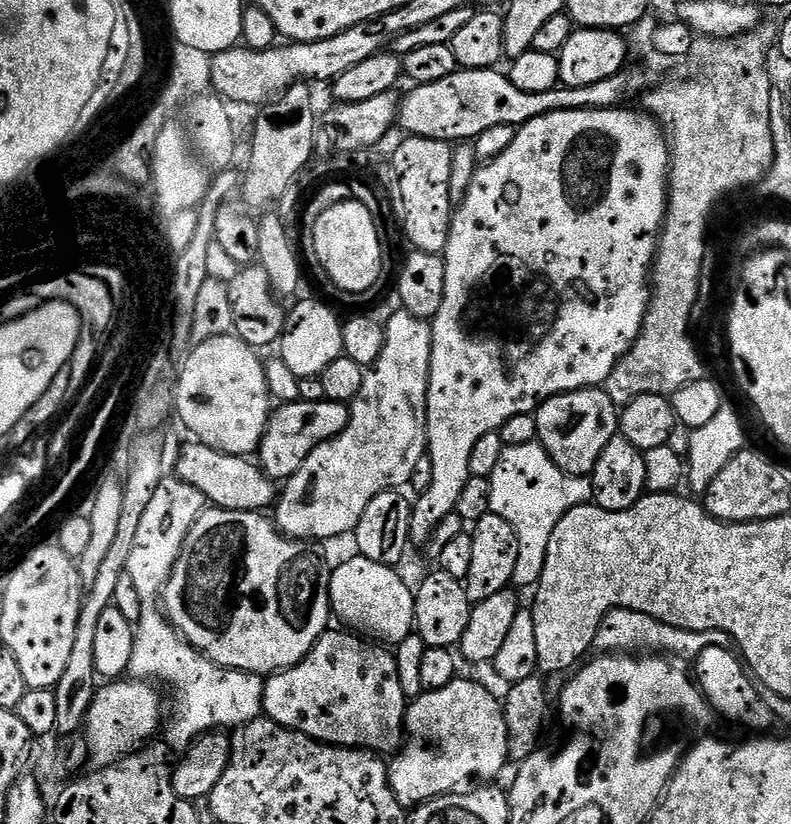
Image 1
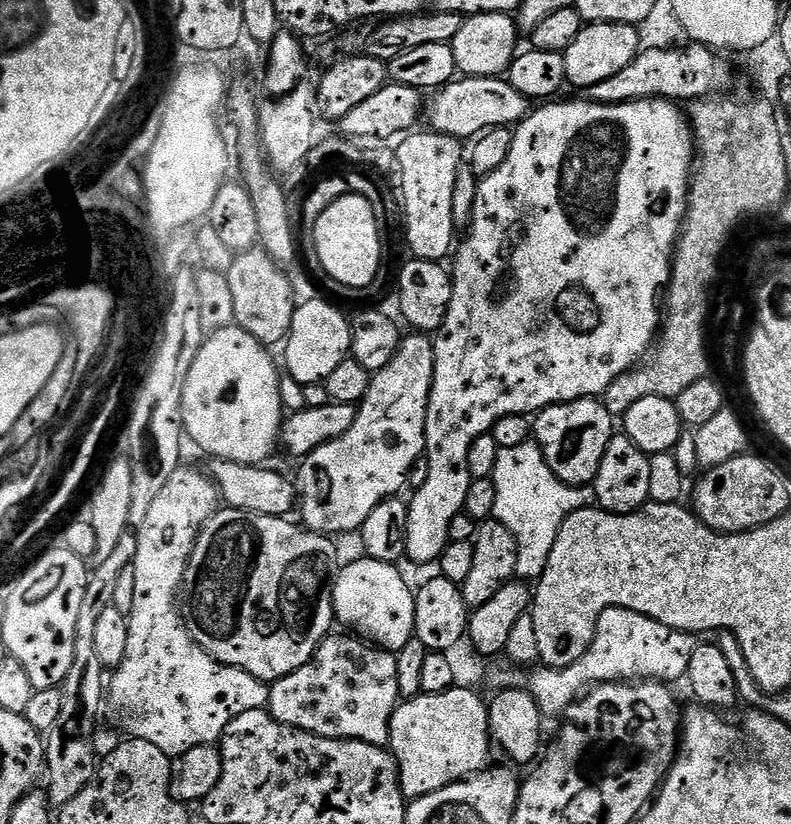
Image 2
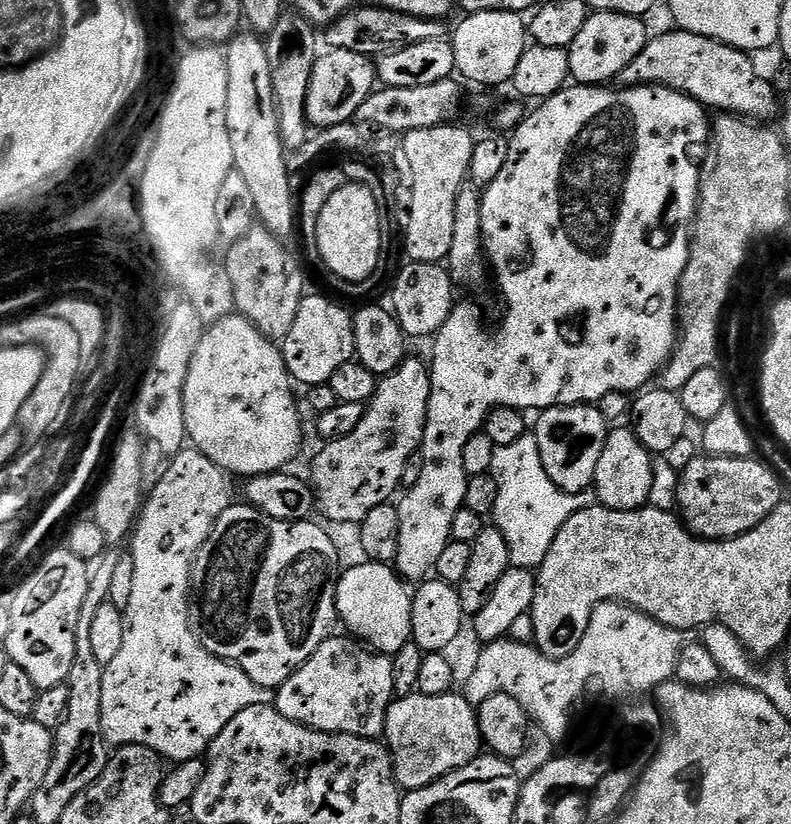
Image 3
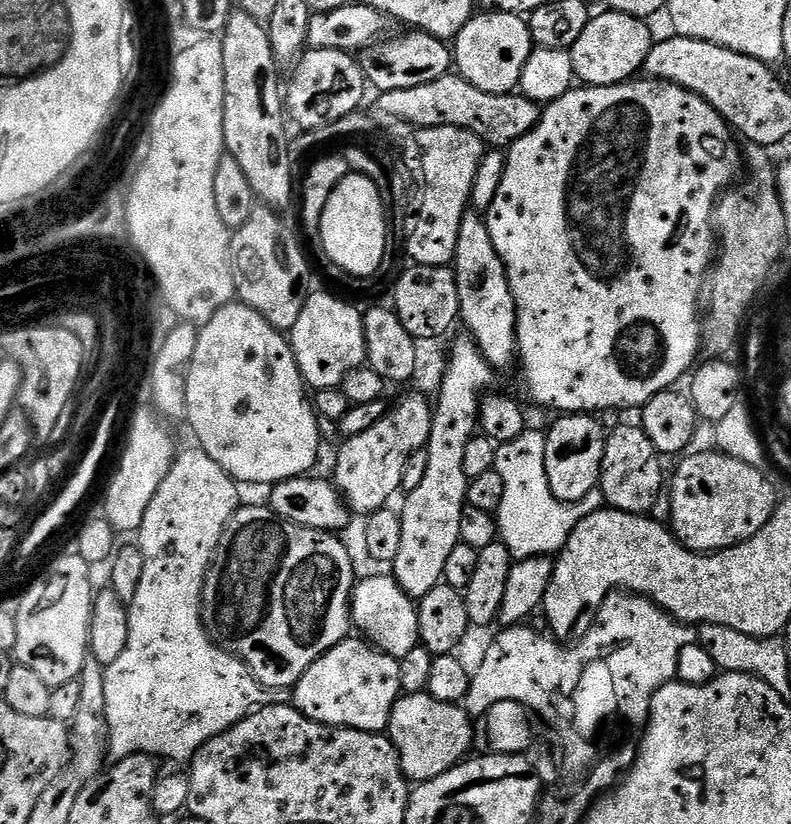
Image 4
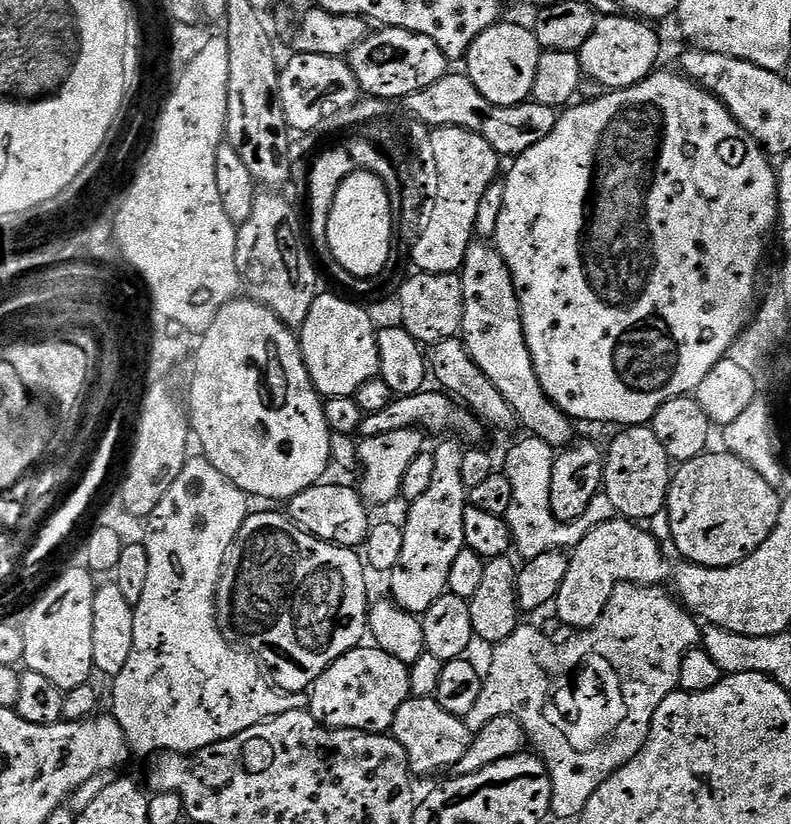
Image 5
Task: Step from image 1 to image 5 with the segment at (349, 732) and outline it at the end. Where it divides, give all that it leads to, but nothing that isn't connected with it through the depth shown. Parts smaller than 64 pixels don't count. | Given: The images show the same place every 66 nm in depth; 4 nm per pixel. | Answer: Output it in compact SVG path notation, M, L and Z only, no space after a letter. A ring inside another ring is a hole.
M357 646L331 660L312 681L306 696L306 711L327 728L353 728L387 733L392 713L410 696L410 668L375 646Z

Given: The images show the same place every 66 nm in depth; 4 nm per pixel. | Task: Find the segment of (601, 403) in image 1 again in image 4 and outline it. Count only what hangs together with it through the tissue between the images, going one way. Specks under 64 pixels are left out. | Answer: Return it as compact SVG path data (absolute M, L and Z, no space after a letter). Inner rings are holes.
M560 414L552 429L547 429L546 478L554 498L564 504L573 504L590 494L600 483L600 467L604 457L606 433L603 423L592 414Z

